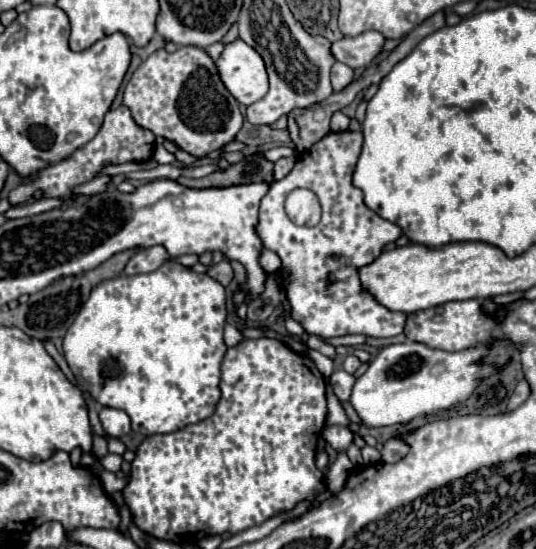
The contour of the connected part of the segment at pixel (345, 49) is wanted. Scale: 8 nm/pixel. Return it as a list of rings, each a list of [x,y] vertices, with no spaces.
[[[365,31],[357,37],[345,37],[335,41],[331,51],[333,57],[349,67],[367,67],[381,51],[383,51],[385,37],[379,31]]]

